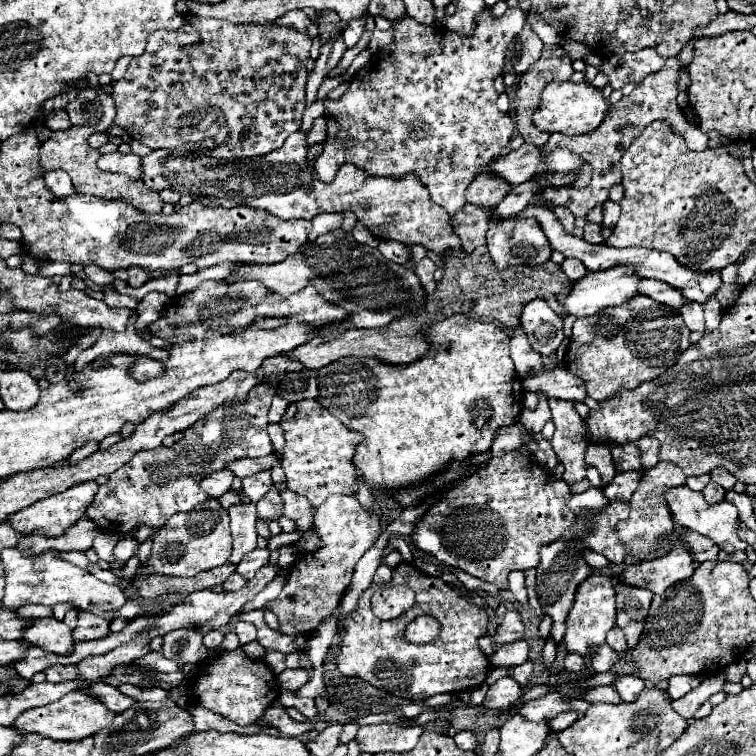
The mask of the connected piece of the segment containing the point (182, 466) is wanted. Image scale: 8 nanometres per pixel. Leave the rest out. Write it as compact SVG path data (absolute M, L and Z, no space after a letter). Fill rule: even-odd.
M259 383L249 393L247 401L225 403L213 411L213 415L207 415L187 427L183 431L183 439L173 447L161 445L151 451L139 451L129 463L109 475L105 485L99 487L85 517L93 519L101 531L127 535L141 525L159 529L173 513L191 511L195 505L205 503L209 495L205 495L199 485L205 475L219 471L237 459L255 459L273 453L273 445L267 435L267 413L273 395L273 387Z

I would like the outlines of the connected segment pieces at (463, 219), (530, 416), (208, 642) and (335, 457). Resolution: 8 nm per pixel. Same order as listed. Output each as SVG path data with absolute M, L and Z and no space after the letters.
M465 205L461 209L461 215L457 215L457 229L455 233L461 239L463 245L463 253L471 255L479 245L485 245L485 233L489 229L489 215L485 211L481 211L481 207L475 205Z
M537 393L539 395L539 405L535 411L527 411L527 415L521 415L521 421L525 423L525 427L531 431L531 433L539 433L545 425L545 421L551 419L549 415L549 407L547 407L547 395L545 393Z
M211 629L211 631L207 631L205 637L203 637L203 645L205 645L207 649L211 649L211 651L215 651L215 649L221 645L221 641L223 641L223 631L221 631L221 629Z
M315 399L291 403L281 419L281 427L285 433L281 467L291 491L305 495L315 507L319 507L333 493L353 495L357 491L357 469L353 467L353 455L363 439L361 435L349 431Z

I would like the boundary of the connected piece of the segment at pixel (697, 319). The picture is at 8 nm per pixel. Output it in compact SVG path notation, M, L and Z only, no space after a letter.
M685 303L679 311L681 311L689 331L703 331L705 329L705 323L703 323L703 305L701 303Z

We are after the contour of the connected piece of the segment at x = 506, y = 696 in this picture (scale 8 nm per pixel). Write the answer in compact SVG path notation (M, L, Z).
M507 675L489 685L489 691L483 699L483 707L503 711L513 707L521 697L523 697L523 687L511 675Z

